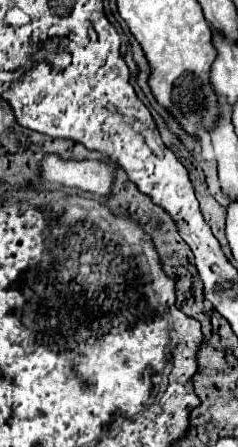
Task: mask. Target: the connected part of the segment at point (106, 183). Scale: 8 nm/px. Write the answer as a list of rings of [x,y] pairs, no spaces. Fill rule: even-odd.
[[[46,155],[42,161],[42,179],[62,183],[66,187],[80,187],[82,191],[108,197],[112,187],[112,173],[118,169],[112,161],[62,161],[58,155]]]

